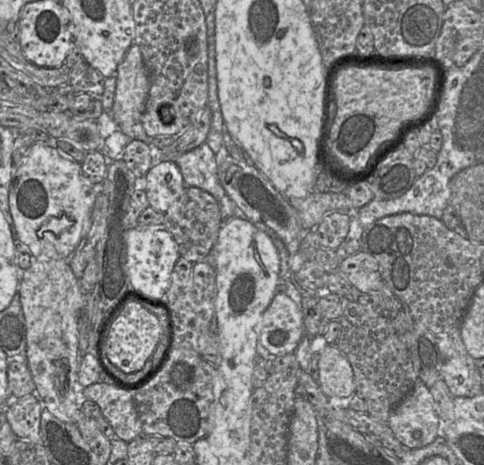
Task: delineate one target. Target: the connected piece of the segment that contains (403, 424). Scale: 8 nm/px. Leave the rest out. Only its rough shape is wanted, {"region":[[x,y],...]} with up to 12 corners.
{"region":[[421,382],[387,424],[409,449],[442,435],[433,396]]}

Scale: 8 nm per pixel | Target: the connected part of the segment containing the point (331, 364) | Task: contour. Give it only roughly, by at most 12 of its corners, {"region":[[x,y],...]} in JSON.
{"region":[[325,344],[319,384],[340,407],[356,393],[354,372],[343,352]]}

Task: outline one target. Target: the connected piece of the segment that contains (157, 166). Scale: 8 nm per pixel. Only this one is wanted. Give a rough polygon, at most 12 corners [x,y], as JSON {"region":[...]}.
{"region":[[172,160],[145,175],[149,206],[163,213],[185,186]]}

